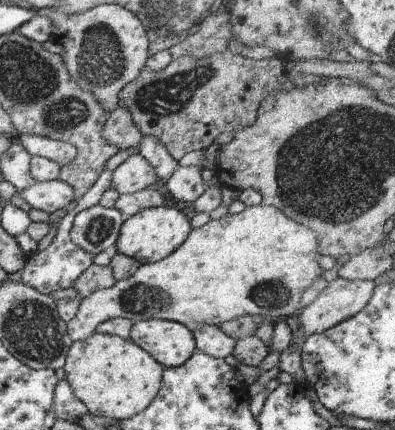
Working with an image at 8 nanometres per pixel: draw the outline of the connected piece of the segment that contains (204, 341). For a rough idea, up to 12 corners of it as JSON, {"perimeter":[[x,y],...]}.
{"perimeter":[[219,326],[192,331],[197,350],[224,359],[236,341]]}

